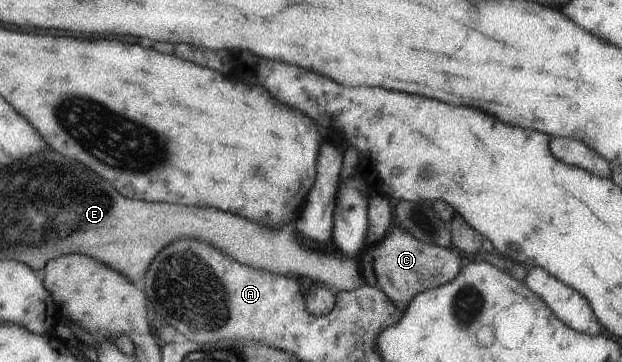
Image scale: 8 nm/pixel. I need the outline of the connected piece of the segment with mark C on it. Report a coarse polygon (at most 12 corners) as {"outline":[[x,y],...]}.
{"outline":[[389,229],[361,260],[402,313],[460,272],[456,250]]}

